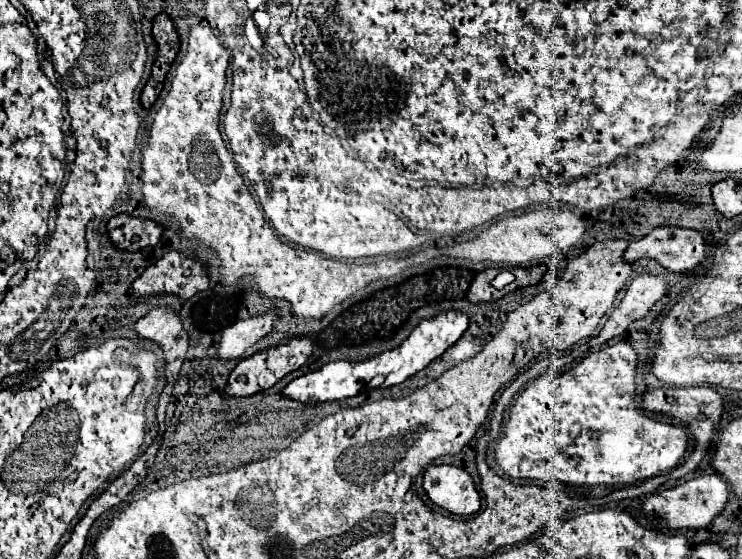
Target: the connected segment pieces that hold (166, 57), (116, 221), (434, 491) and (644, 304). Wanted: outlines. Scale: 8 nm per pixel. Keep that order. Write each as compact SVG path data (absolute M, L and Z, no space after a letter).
M166 12L158 14L154 18L152 34L158 42L158 56L156 56L156 62L152 68L152 78L164 78L166 72L170 70L170 66L174 64L176 54L180 52L180 36L174 28L172 18L166 16Z
M130 212L118 214L108 222L108 234L112 244L122 250L140 250L144 246L156 246L166 228L154 220L136 218Z
M428 466L422 486L434 504L452 514L468 516L480 510L480 494L474 480L458 466Z
M644 274L644 276L636 276L628 290L624 300L620 302L620 306L608 316L604 328L600 330L600 334L596 336L600 344L622 336L628 326L634 320L644 318L650 308L668 292L668 284L662 276L652 276L652 274Z

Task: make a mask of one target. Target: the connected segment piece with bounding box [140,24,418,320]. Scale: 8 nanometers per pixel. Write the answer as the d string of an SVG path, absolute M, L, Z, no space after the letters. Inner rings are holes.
M194 24L190 28L190 42L188 42L188 54L182 58L182 62L176 68L176 76L172 80L172 88L168 96L164 98L160 110L154 116L152 128L150 128L150 140L146 148L141 152L142 182L144 182L144 202L148 208L154 208L158 212L168 212L180 222L182 236L186 238L198 238L210 248L216 250L216 254L222 260L222 274L226 276L226 284L236 282L242 276L256 276L258 292L264 300L276 302L276 300L288 300L292 310L292 316L304 316L304 318L322 318L334 304L342 302L342 298L354 294L358 288L364 288L368 282L376 278L388 278L398 274L404 266L410 266L416 262L416 256L408 258L382 258L378 264L344 264L332 258L324 258L318 252L300 250L294 252L294 248L278 238L278 234L272 232L270 224L264 220L260 208L256 206L252 194L248 192L242 176L236 170L232 154L226 150L224 140L218 130L218 118L222 108L222 90L226 84L226 68L228 68L228 52L218 42L218 38L212 34L210 26Z

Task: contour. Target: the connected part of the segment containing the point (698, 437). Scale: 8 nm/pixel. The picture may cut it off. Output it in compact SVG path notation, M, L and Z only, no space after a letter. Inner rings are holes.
M662 386L662 388L656 388L656 390L648 390L644 394L644 408L652 410L652 412L670 414L670 416L682 420L690 428L696 444L706 444L706 442L712 442L716 432L718 432L718 424L720 424L722 414L724 414L724 400L714 388L704 388L704 386L694 386L694 388Z

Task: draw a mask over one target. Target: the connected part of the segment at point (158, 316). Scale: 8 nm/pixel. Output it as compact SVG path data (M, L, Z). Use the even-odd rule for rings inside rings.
M158 306L150 310L146 316L142 316L136 324L134 330L148 340L154 340L156 344L162 346L164 350L164 362L166 363L166 388L160 396L156 416L160 430L164 430L164 414L166 414L166 404L172 398L172 388L178 382L178 374L182 368L182 362L186 360L188 354L188 334L182 326L180 314L170 308L170 306Z

